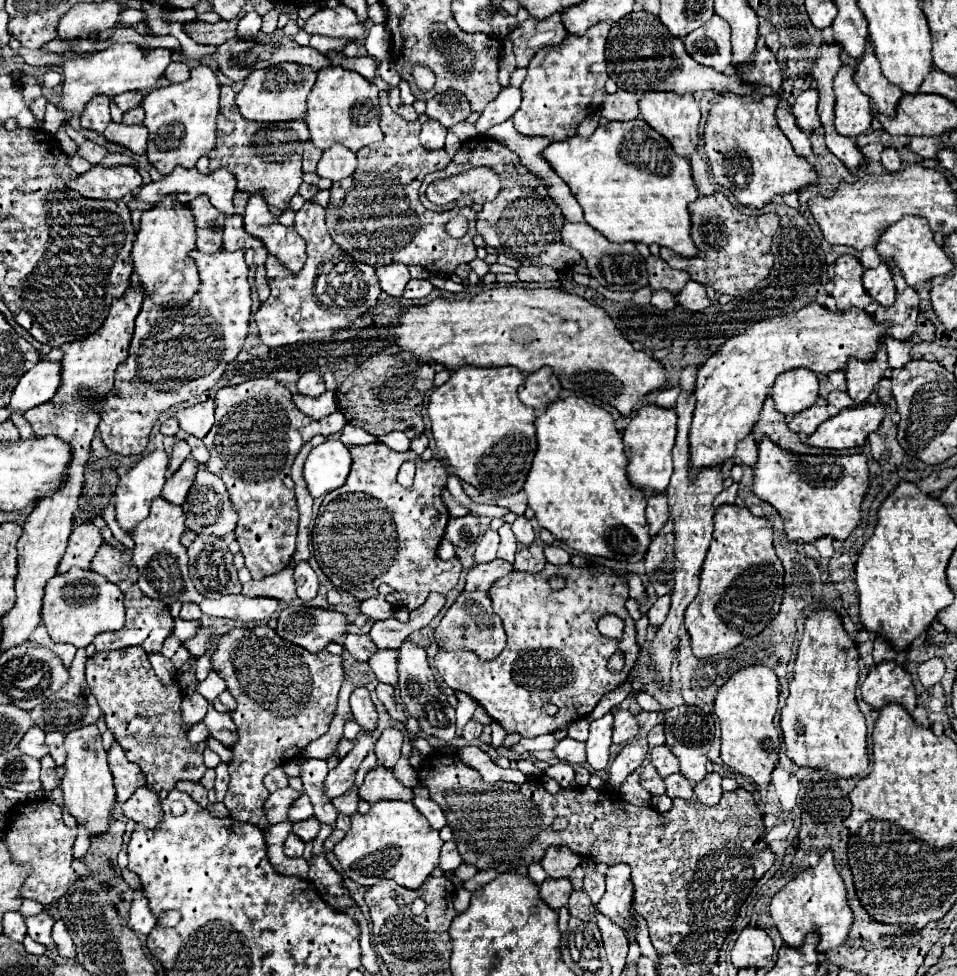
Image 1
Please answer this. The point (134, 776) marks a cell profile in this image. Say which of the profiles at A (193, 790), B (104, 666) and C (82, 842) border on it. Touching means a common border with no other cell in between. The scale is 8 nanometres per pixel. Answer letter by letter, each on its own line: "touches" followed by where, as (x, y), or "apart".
A: apart
B: touches (132, 762)
C: apart

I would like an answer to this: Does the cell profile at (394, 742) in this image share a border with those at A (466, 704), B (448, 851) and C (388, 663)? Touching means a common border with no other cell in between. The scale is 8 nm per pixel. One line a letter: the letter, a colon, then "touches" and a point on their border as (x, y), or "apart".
A: apart
B: apart
C: apart

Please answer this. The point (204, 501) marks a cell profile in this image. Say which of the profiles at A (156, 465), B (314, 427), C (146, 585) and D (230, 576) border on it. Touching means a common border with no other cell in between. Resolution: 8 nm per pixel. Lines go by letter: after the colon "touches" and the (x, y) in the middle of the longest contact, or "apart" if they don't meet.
A: apart
B: touches (230, 500)
C: touches (185, 516)
D: touches (210, 534)

